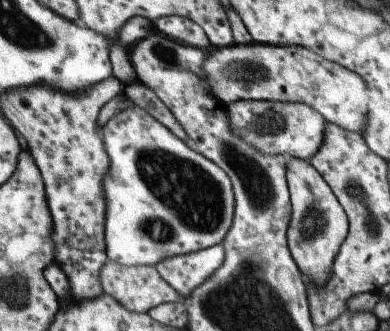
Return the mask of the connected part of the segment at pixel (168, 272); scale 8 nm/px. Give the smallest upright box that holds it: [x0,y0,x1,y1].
[156,244,226,299]

